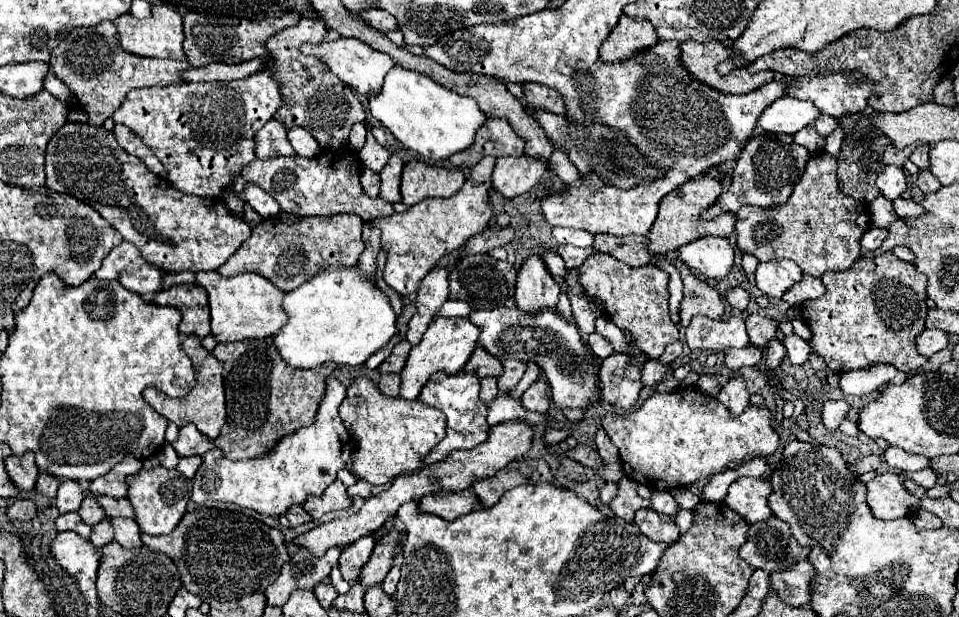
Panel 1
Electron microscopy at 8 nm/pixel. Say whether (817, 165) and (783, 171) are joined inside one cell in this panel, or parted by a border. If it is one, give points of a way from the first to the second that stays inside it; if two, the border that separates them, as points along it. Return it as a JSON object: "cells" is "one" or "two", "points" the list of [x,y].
{"cells":"two","points":[[736,214],[743,205],[769,208],[773,205],[785,204],[791,193],[793,193],[795,185],[805,174],[807,161],[809,161],[812,155]]}

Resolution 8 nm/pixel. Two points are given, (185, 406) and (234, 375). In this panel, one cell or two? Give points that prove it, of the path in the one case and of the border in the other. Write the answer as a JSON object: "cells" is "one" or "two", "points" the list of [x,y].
{"cells":"two","points":[[211,352],[219,361],[222,361],[222,364],[224,364],[223,377],[227,410],[226,426],[224,426],[220,430],[220,435],[214,440]]}

